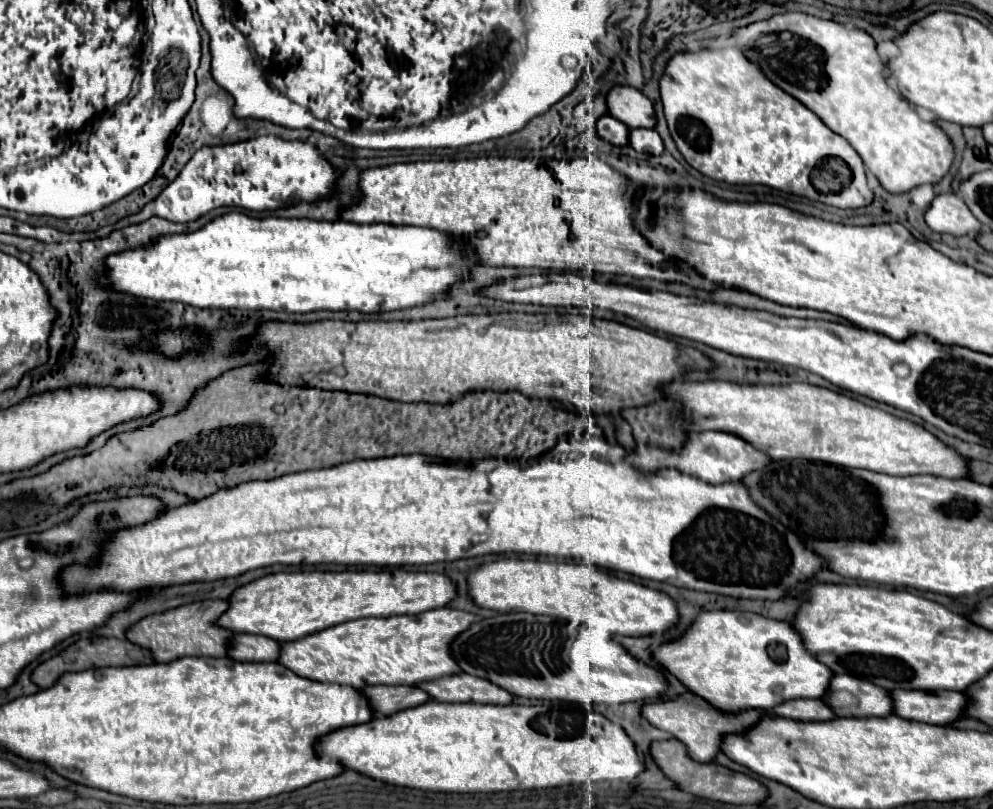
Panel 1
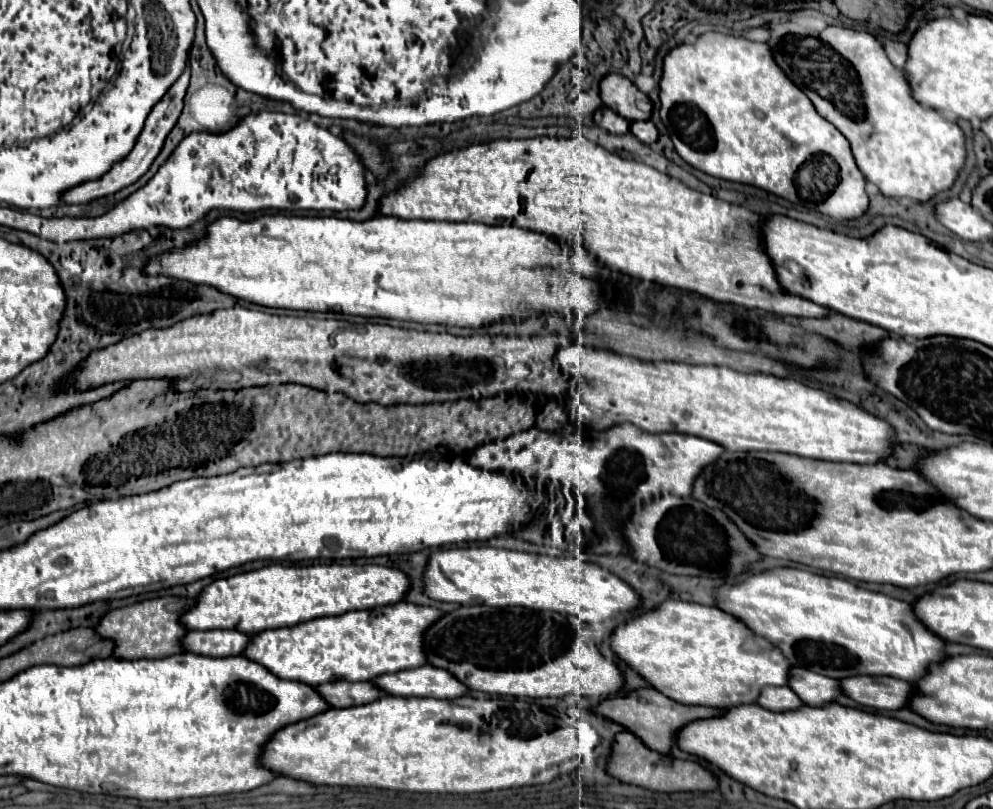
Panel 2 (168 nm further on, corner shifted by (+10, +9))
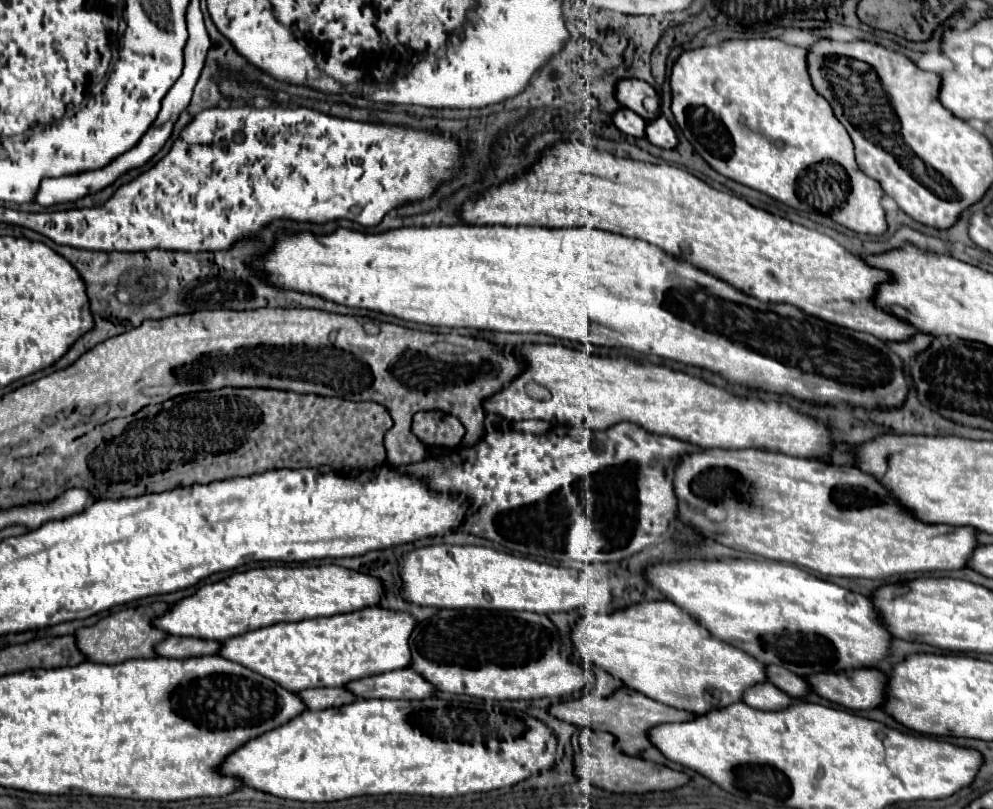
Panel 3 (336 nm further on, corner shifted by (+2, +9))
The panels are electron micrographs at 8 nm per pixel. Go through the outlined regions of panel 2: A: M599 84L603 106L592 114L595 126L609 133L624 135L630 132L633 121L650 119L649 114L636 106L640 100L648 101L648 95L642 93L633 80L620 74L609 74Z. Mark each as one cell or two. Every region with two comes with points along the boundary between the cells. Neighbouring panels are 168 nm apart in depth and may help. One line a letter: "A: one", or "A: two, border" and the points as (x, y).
A: two, border (603, 106), (609, 106), (631, 123)

